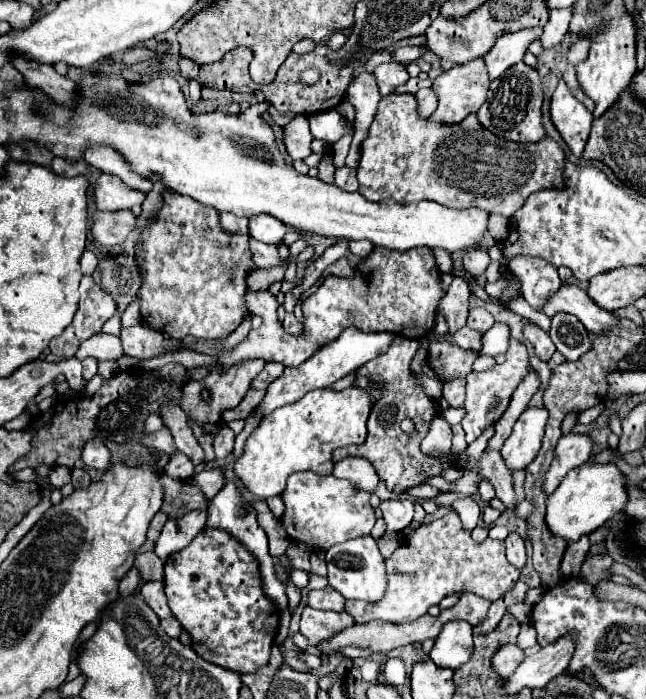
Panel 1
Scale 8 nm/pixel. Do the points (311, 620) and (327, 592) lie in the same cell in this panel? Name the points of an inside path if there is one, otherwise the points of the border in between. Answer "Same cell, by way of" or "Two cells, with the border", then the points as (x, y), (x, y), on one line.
Two cells, with the border (308, 605), (311, 608), (329, 612), (342, 612), (343, 610), (345, 610)

